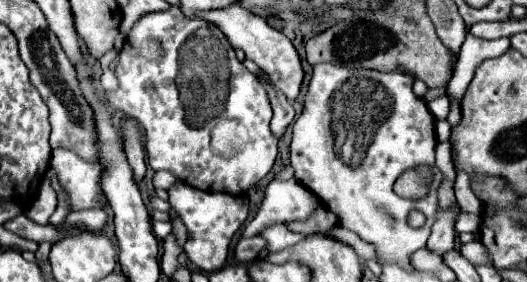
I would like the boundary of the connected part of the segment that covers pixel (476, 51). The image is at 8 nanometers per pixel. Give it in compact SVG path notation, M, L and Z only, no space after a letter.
M472 34L466 36L460 54L458 54L458 62L454 68L454 76L448 82L448 96L452 96L458 104L464 98L464 92L474 76L474 70L486 60L486 58L494 58L500 56L504 50L510 48L510 40L508 38L500 38L500 40L480 40Z

